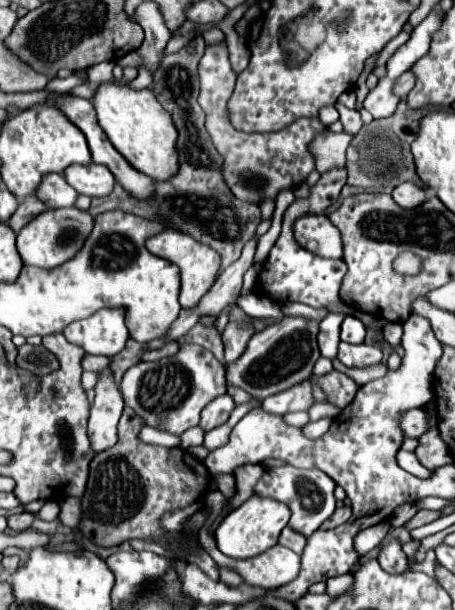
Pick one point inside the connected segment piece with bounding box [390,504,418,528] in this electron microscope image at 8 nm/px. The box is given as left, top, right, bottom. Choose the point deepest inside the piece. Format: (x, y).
(404, 513)

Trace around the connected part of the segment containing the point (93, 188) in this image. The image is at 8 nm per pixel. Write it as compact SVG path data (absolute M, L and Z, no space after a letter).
M94 162L86 166L80 166L80 164L68 166L64 170L64 178L78 194L84 194L90 198L108 196L116 184L112 172L106 166L100 166Z

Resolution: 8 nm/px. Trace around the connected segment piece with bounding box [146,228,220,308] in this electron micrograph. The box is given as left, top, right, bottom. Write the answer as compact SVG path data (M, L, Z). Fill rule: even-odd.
M166 228L162 230L160 234L152 236L148 242L146 242L146 248L154 254L154 256L160 256L172 264L176 264L180 268L180 274L182 274L182 290L180 290L180 304L182 308L196 308L200 298L212 288L216 276L218 276L218 270L220 270L220 254L212 248L208 248L206 244L200 244L198 240L194 240L192 236L184 234L184 232L178 232L178 230L172 230L172 228Z

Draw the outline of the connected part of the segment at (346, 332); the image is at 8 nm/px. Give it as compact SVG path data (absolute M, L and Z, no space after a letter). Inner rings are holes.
M346 316L342 322L342 334L340 336L348 344L360 344L360 342L364 342L366 328L356 316Z

